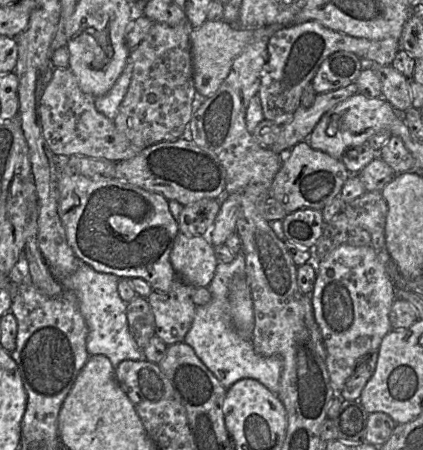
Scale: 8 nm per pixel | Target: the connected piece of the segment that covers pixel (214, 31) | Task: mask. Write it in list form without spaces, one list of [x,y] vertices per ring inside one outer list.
[[[207,20],[202,26],[193,29],[190,34],[190,44],[194,69],[194,85],[198,95],[201,98],[207,98],[214,94],[228,77],[234,60],[249,43],[261,38],[269,39],[283,27],[281,24],[272,24],[263,26],[261,29],[248,30],[239,28],[236,25],[230,25],[224,20]]]

